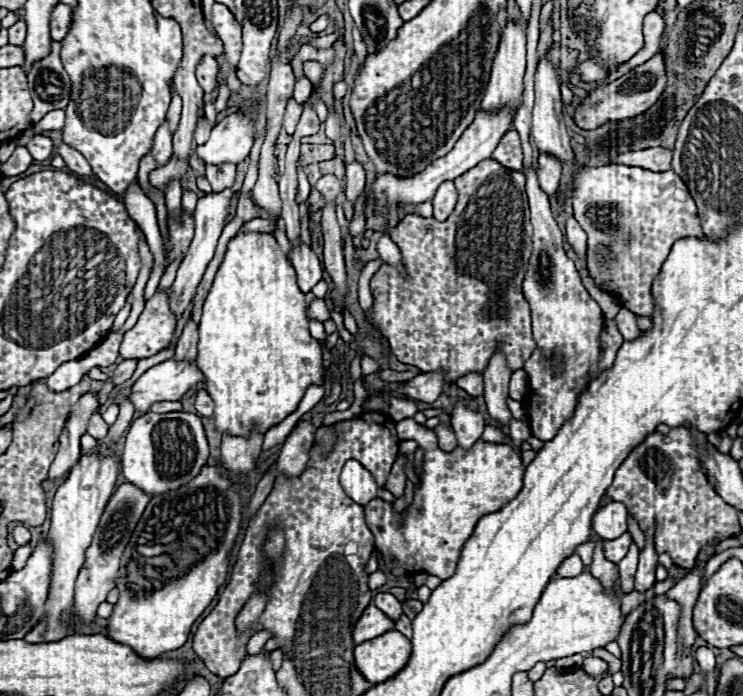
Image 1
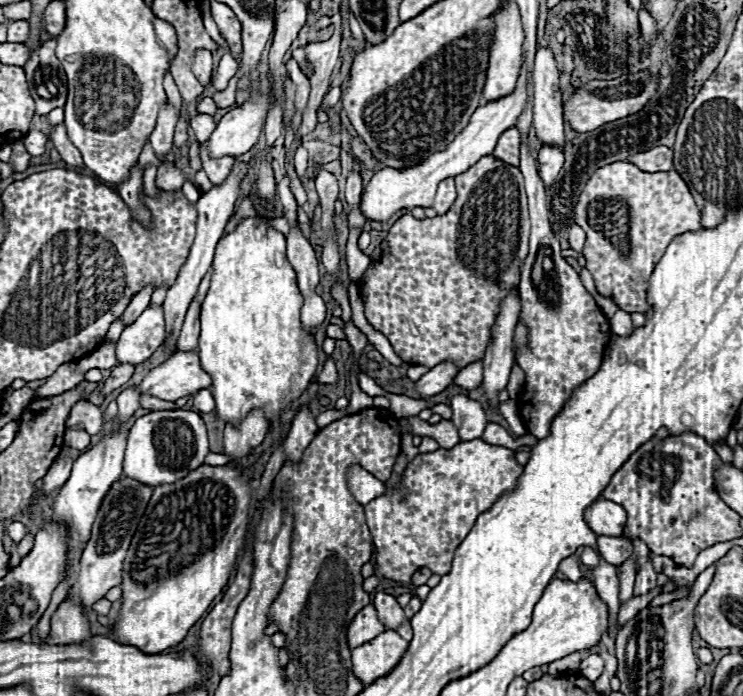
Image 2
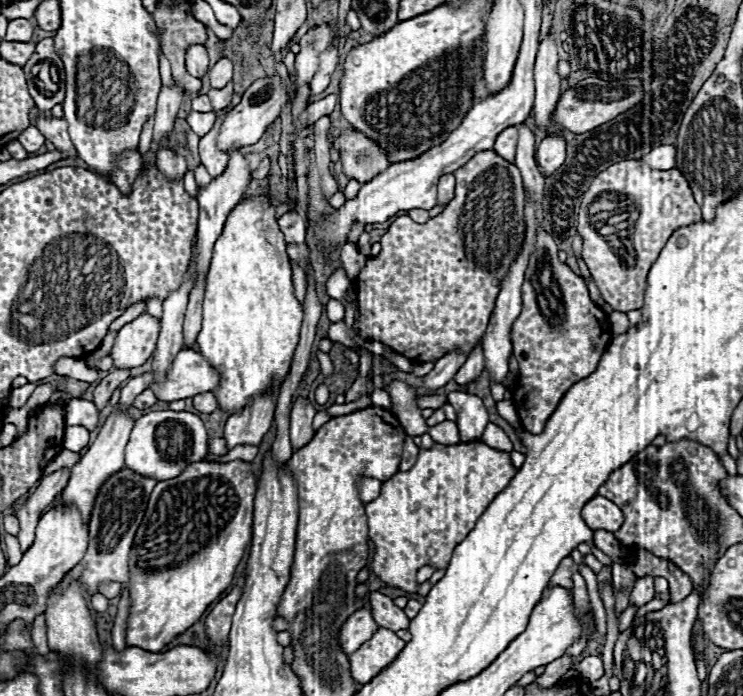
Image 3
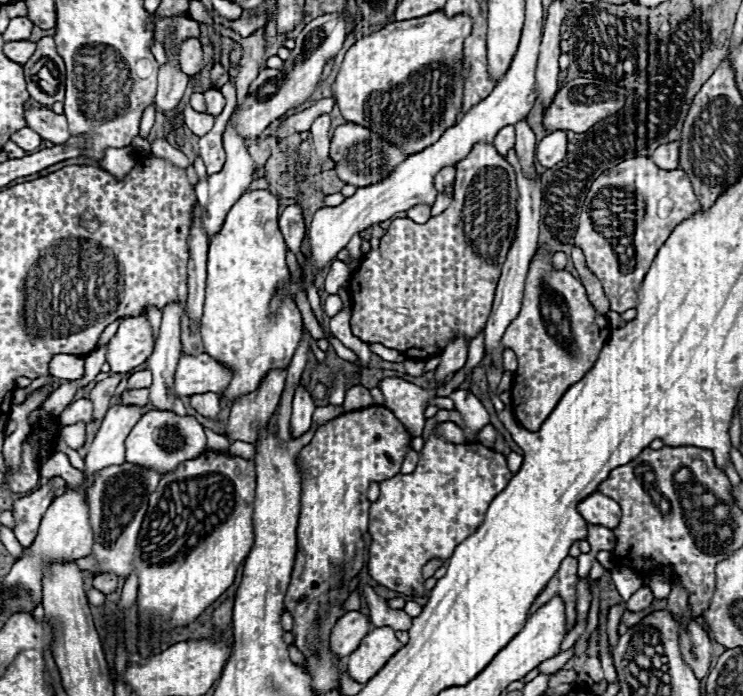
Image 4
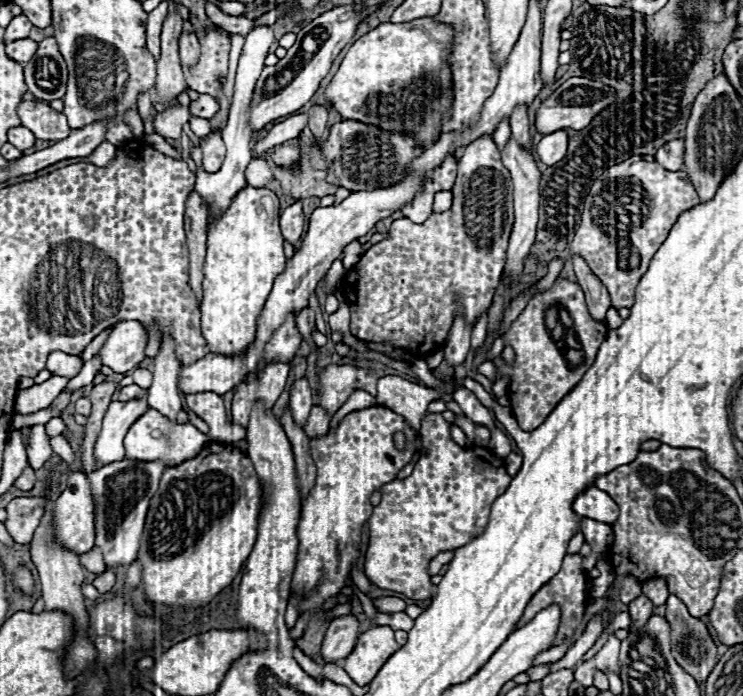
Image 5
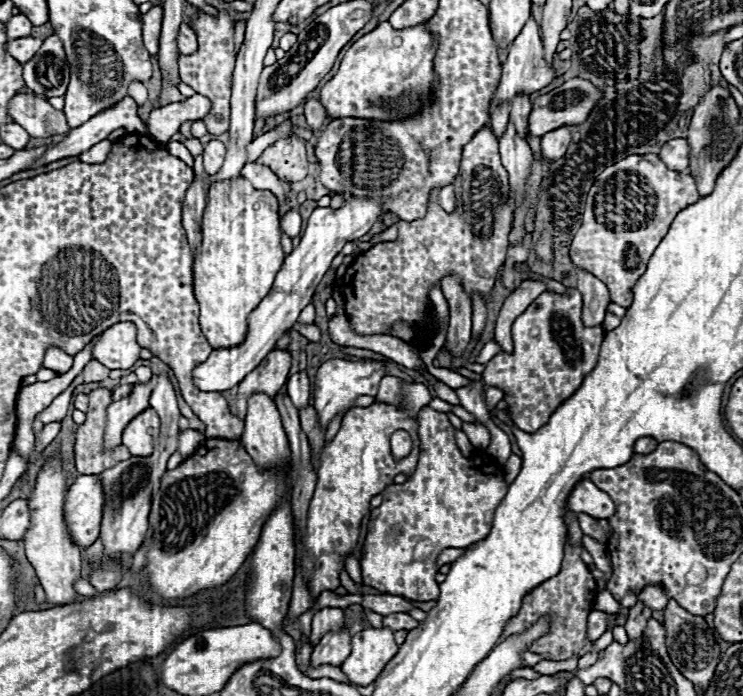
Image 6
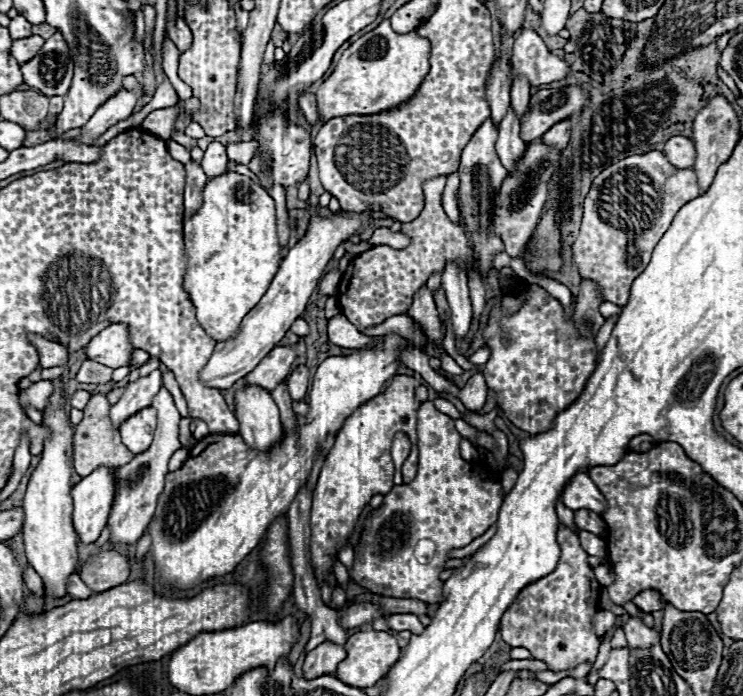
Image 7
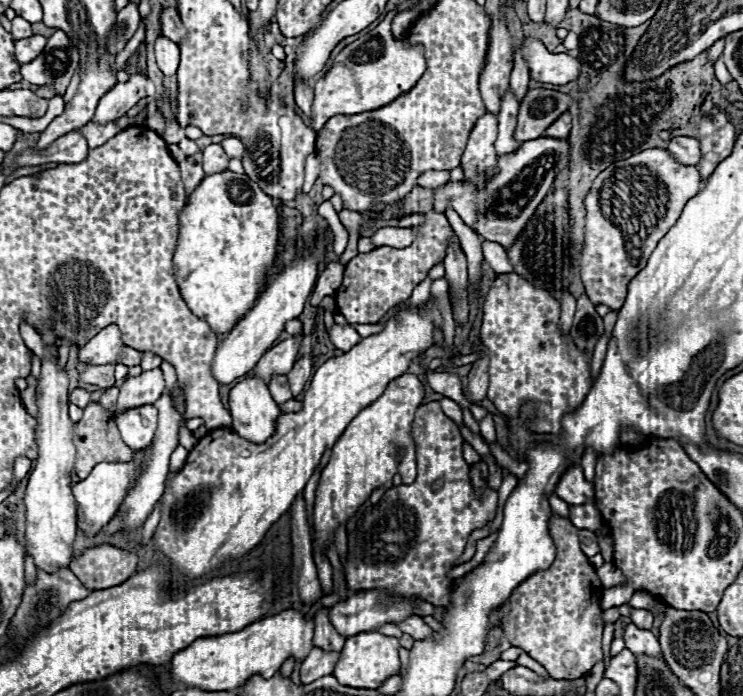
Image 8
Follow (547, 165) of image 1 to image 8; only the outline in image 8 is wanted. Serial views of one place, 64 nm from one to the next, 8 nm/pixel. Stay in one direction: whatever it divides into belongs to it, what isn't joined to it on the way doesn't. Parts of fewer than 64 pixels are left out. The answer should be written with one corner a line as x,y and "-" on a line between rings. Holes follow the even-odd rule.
566,112
564,116
560,116
560,120
556,120
556,124
552,124
552,126
548,128
548,132
544,132
544,136
566,140
568,134
570,134
570,126
572,126
572,118
570,118
570,114

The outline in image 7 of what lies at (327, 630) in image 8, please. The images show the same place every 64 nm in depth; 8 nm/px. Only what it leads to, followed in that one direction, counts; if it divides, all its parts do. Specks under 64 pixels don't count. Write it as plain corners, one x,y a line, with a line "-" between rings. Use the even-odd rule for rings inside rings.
320,606
320,608
316,608
316,612
310,616
310,620
312,620
312,636
310,636
310,642
308,642
306,650
316,648
316,646
322,644
324,640
332,640
332,642
336,642
336,644
346,642
348,632
340,626
338,610
330,608
330,606

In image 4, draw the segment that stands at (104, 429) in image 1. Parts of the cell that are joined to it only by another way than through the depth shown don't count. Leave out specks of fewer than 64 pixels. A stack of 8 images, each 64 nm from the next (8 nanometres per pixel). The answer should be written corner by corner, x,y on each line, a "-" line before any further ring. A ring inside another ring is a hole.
82,398
82,400
74,400
62,414
60,414
60,420
70,426
70,424
78,424
78,422
84,422
84,424
90,424
94,418
92,418
92,402

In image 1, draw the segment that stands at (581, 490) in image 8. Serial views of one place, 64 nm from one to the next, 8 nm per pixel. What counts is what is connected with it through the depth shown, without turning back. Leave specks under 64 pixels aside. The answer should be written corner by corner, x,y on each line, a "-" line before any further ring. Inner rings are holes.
610,502
602,506
594,518
592,518
592,528
596,534
604,540
614,540
616,536
622,536
626,532
626,506
620,502

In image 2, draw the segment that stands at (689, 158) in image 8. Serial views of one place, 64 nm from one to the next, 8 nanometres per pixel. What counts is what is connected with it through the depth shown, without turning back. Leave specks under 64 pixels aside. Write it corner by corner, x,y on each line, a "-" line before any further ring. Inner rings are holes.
656,146
652,150
630,156
628,162
636,164
644,172
666,172
672,170
672,150
666,146

